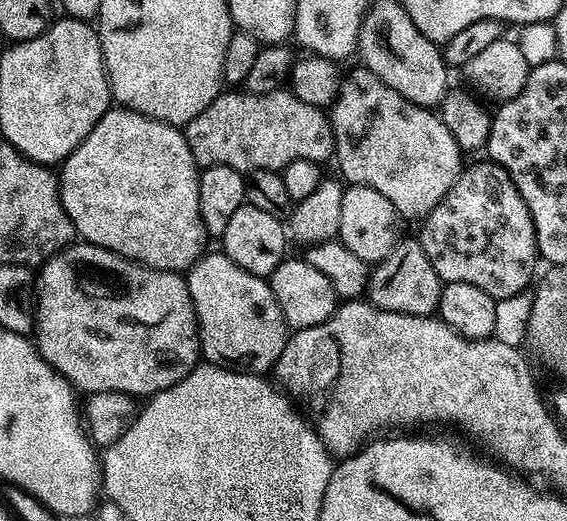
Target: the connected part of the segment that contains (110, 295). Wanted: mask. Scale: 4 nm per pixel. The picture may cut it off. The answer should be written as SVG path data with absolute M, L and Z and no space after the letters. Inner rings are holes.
M73 242L39 265L34 276L34 343L41 358L84 394L121 392L147 398L186 378L202 360L187 279L178 272L146 268L87 242Z

